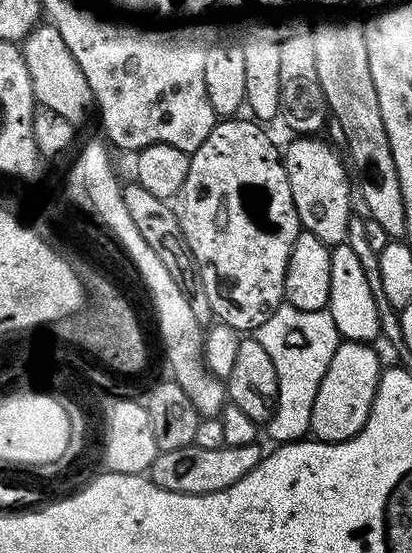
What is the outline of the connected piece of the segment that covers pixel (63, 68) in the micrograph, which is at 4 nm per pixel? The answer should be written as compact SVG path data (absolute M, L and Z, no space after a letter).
M48 26L39 27L30 30L20 44L21 59L25 62L26 73L29 74L29 87L33 90L34 97L46 107L46 112L52 113L59 120L76 121L85 111L87 88L57 36Z

